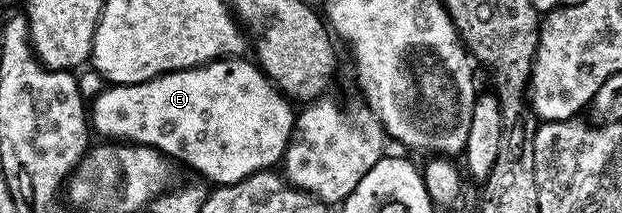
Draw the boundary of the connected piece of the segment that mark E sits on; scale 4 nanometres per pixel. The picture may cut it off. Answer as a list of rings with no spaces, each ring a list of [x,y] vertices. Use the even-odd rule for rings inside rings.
[[[219,58],[197,68],[163,73],[140,84],[108,86],[92,100],[89,121],[98,136],[105,136],[102,138],[148,145],[176,162],[183,161],[216,186],[232,185],[253,173],[274,168],[284,158],[296,128],[297,115],[289,104],[288,98],[252,60]]]

